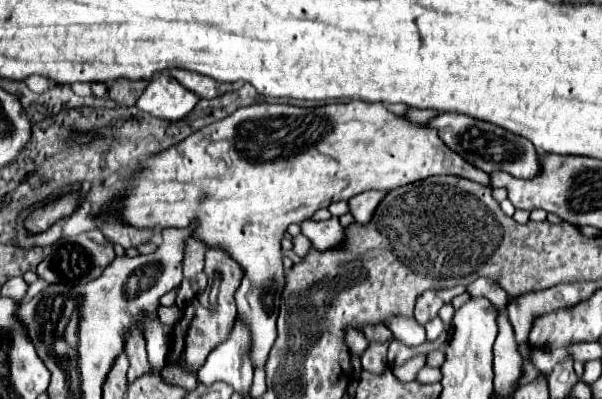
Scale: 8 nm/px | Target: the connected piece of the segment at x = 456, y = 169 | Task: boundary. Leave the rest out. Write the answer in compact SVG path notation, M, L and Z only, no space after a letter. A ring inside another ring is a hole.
M351 100L351 102L345 102L345 104L325 104L325 106L319 106L319 108L297 108L297 106L287 106L287 104L255 104L255 106L247 106L219 122L213 122L205 128L201 128L199 132L187 136L183 142L159 152L159 154L153 154L149 160L145 162L139 162L137 166L133 168L127 168L121 172L119 180L111 186L105 186L105 184L97 184L97 186L91 186L89 190L77 190L77 192L65 192L61 194L59 198L47 202L45 206L33 210L27 218L25 218L25 230L29 234L39 234L39 232L45 232L49 230L55 222L75 214L79 210L79 206L83 202L89 200L91 204L91 216L101 216L103 212L111 212L111 210L119 210L119 220L129 224L129 226L135 226L135 228L151 228L151 230L165 230L165 228L189 228L189 226L195 226L193 230L193 238L201 240L207 248L215 248L219 246L225 254L229 254L243 270L243 278L241 278L241 286L237 288L235 292L235 302L237 302L237 310L239 310L239 316L249 322L249 330L253 334L253 366L265 366L265 360L267 360L267 354L277 338L277 332L275 332L275 322L277 322L277 314L279 314L279 300L281 300L281 292L285 288L285 268L283 268L283 252L281 252L281 240L283 240L283 234L287 230L289 224L301 224L305 222L307 218L313 216L315 210L319 208L327 208L331 202L337 202L337 200L349 200L361 192L367 192L367 190L395 190L395 188L401 188L405 184L413 184L413 182L419 182L419 180L425 180L429 176L441 176L441 174L453 174L453 176L459 176L459 178L467 178L467 180L473 180L473 182L479 182L483 186L489 186L489 176L483 174L481 170L475 170L475 166L471 166L469 162L465 162L463 158L459 158L459 154L447 150L447 146L443 146L443 142L439 142L439 136L433 132L433 130L423 130L423 126L419 124L413 124L413 122L407 122L391 112L387 112L385 104L383 102L363 102L363 100ZM213 142L227 142L229 144L229 150L225 156L219 156L219 158L211 158L209 152L207 152L207 146L213 144Z

